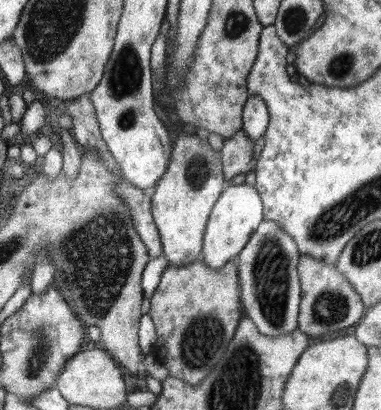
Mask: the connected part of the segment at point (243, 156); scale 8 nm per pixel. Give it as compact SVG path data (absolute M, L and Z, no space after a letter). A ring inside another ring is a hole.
M242 128L235 135L224 140L220 156L225 181L233 179L240 173L256 169L257 160L253 158L254 145L255 139L249 139Z

